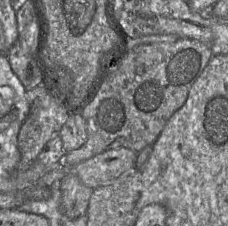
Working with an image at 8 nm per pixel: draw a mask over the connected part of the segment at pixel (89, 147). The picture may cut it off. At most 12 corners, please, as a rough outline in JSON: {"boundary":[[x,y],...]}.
{"boundary":[[183,37],[128,49],[81,115],[72,168],[153,145],[212,56]]}

